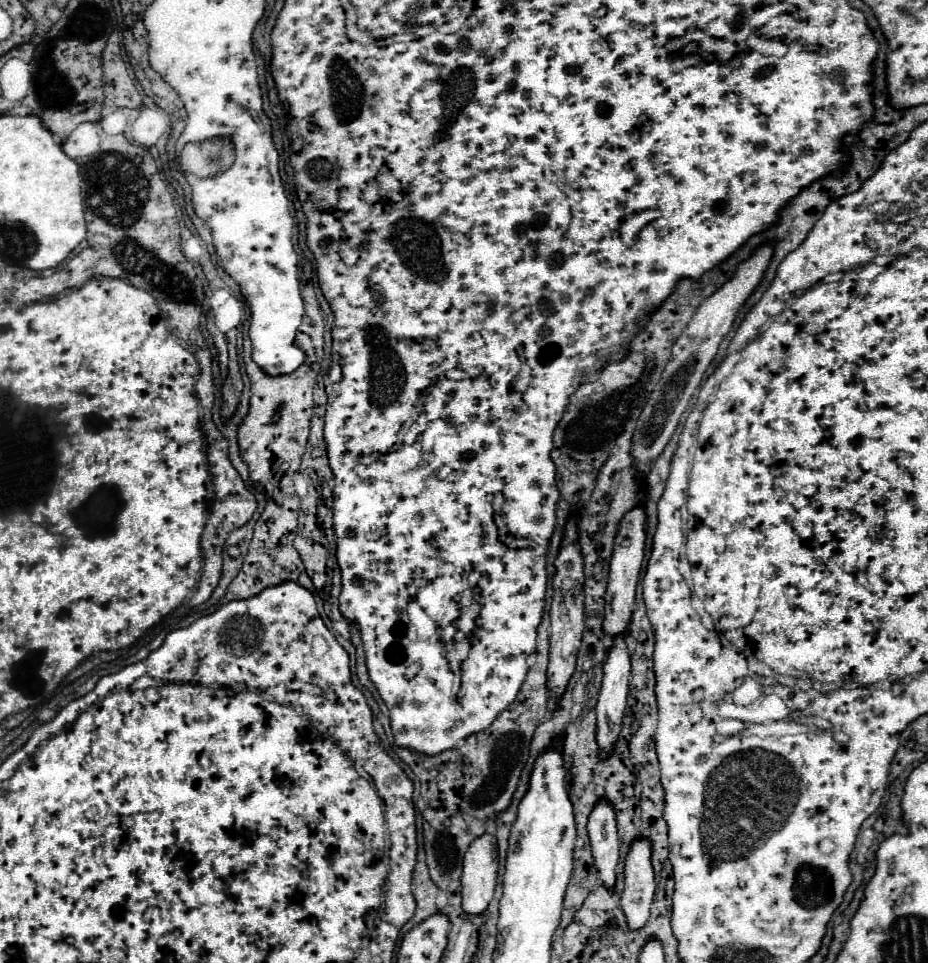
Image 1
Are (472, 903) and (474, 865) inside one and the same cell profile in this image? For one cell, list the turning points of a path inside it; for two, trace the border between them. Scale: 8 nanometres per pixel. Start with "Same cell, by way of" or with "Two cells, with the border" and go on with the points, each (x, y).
Same cell, by way of (476, 884)

